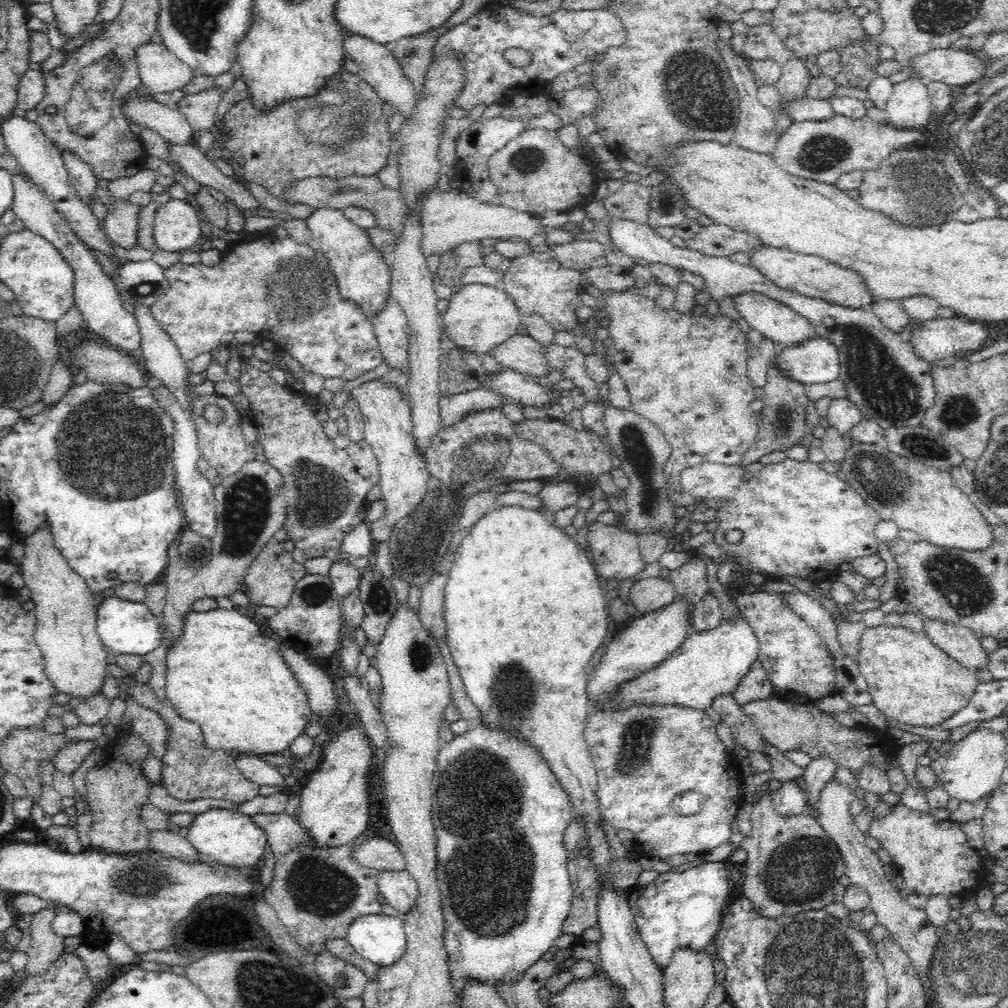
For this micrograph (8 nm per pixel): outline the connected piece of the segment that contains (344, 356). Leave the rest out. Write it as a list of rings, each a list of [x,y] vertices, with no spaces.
[[[264,236],[264,238],[260,238],[260,240],[254,240],[252,238],[247,241],[230,243],[221,254],[219,264],[215,266],[206,266],[201,262],[196,264],[184,264],[179,262],[169,268],[165,268],[164,276],[168,284],[170,284],[170,288],[168,292],[159,296],[154,304],[150,305],[150,311],[152,311],[152,315],[156,317],[156,323],[160,324],[160,329],[168,334],[170,339],[174,341],[180,352],[180,356],[185,361],[193,360],[193,358],[196,358],[196,356],[200,354],[204,354],[204,352],[208,354],[212,350],[218,348],[218,346],[220,346],[220,339],[228,332],[249,332],[257,335],[260,340],[272,341],[276,349],[279,349],[280,352],[287,353],[288,356],[296,358],[298,363],[300,363],[308,373],[322,376],[324,379],[341,378],[347,382],[374,370],[384,361],[382,360],[382,352],[380,351],[379,343],[375,336],[373,324],[369,322],[363,309],[359,308],[358,304],[343,300],[342,297],[340,297],[338,283],[336,283],[336,277],[334,277],[332,271],[330,271],[330,263],[328,263],[326,255],[324,255],[321,250],[312,249],[310,245],[300,243],[292,239],[292,237],[270,238],[270,236]]]

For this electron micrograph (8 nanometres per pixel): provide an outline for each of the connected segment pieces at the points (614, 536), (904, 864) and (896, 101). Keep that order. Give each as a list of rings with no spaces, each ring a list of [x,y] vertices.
[[[592,522],[587,531],[587,547],[592,553],[601,582],[615,578],[617,581],[632,578],[642,572],[646,563],[641,559],[638,535],[622,531],[617,523],[601,525]]]
[[[898,803],[894,804],[886,817],[879,820],[874,818],[868,831],[871,837],[879,840],[880,848],[890,853],[893,860],[891,871],[904,878],[904,894],[924,894],[929,897],[942,894],[948,898],[952,896],[964,898],[969,892],[978,890],[980,874],[984,870],[982,856],[970,848],[969,840],[960,825],[950,820],[936,820],[930,814],[910,810],[904,804]]]
[[[916,77],[893,86],[884,111],[887,124],[899,129],[930,128],[934,121],[927,85]]]

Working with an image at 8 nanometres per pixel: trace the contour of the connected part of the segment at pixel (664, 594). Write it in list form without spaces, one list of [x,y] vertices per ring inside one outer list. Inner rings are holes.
[[[662,577],[637,579],[631,588],[630,603],[643,614],[668,606],[676,598],[675,587]]]

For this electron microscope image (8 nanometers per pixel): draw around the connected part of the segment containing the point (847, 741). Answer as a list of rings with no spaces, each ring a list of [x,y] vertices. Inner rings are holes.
[[[777,695],[768,699],[751,700],[741,707],[764,740],[778,748],[778,751],[783,753],[788,750],[801,750],[808,753],[812,759],[828,755],[836,763],[838,772],[844,770],[857,776],[865,764],[872,764],[887,772],[887,768],[891,767],[889,758],[896,757],[902,748],[902,745],[884,731],[870,726],[844,727],[815,705],[784,702],[778,699]]]

